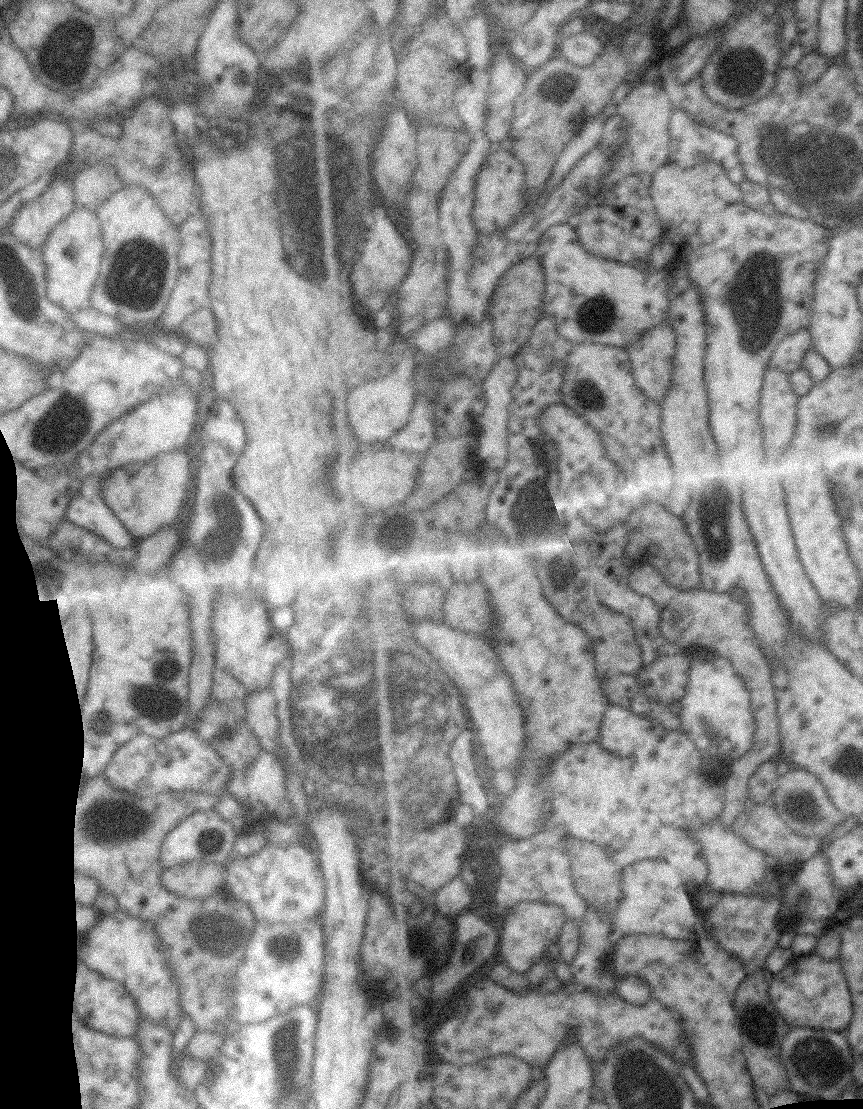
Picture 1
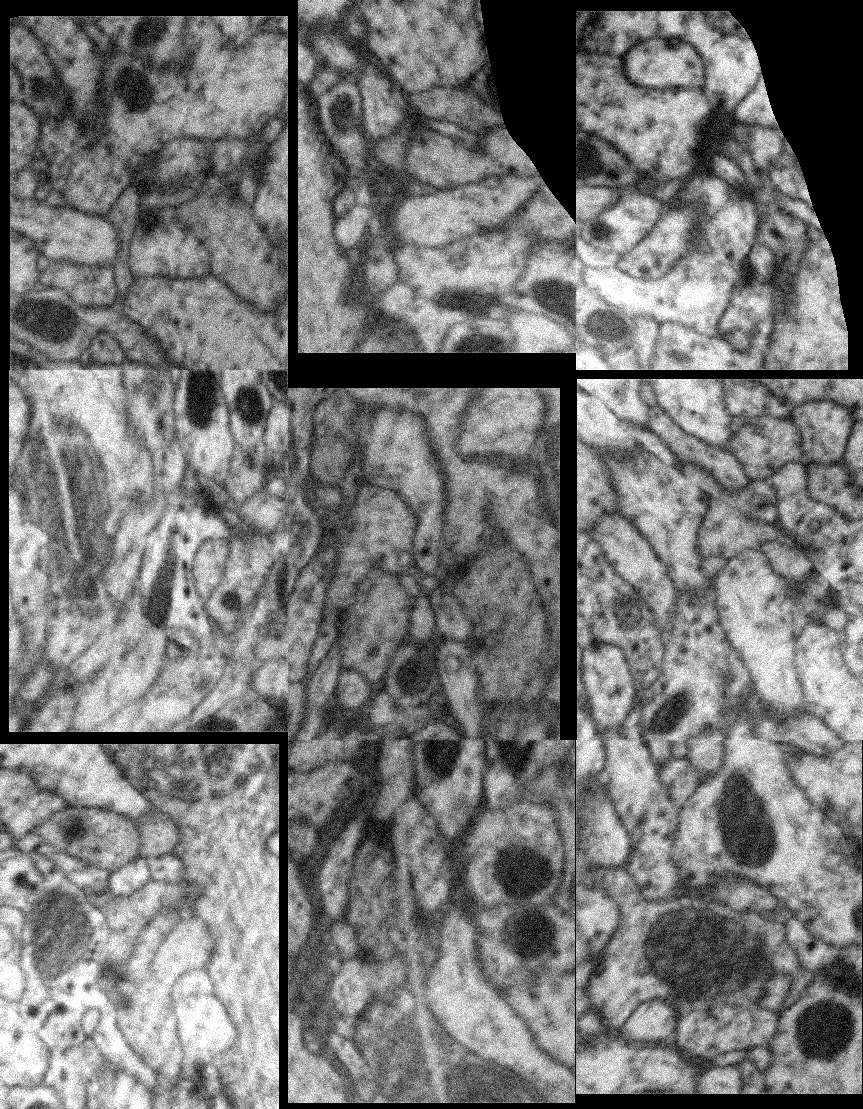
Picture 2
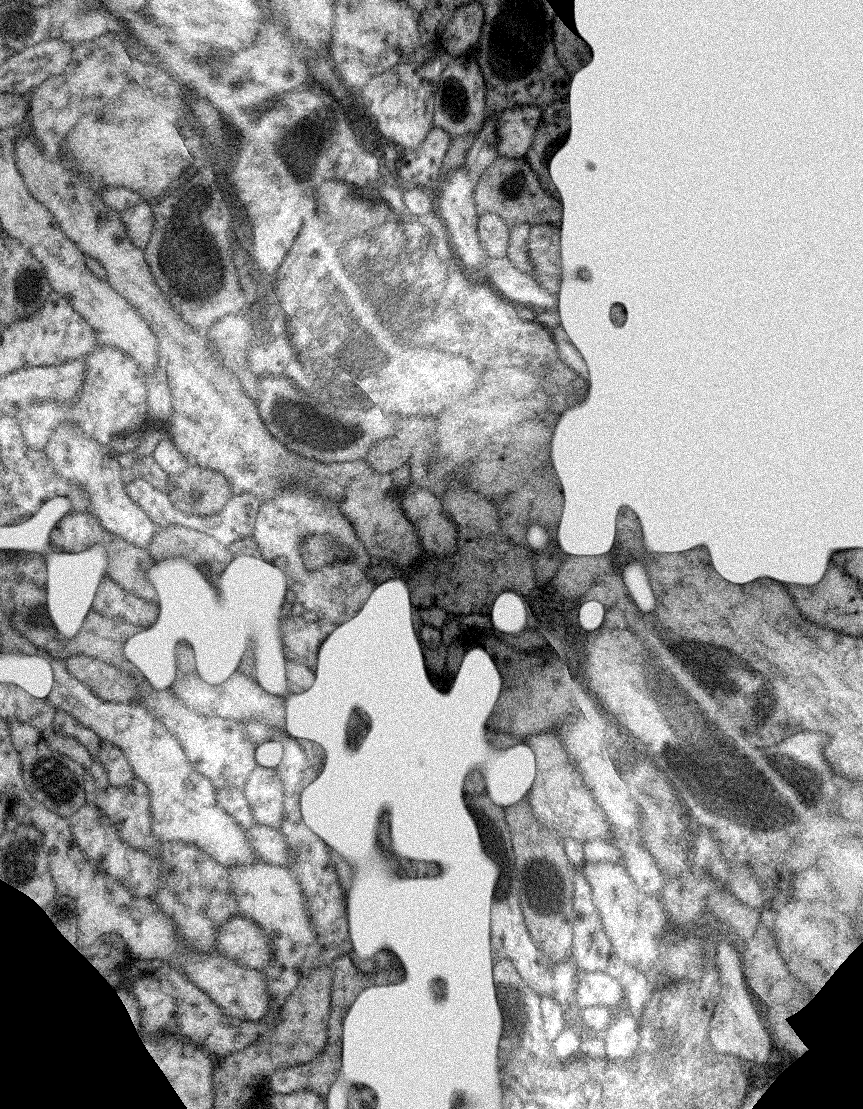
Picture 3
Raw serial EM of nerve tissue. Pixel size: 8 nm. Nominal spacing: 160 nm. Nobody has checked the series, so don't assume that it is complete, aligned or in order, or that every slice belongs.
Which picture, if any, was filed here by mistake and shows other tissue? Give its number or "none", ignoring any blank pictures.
none

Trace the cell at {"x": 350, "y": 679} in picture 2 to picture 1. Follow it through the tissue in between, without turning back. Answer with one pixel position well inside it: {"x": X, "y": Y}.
{"x": 585, "y": 50}

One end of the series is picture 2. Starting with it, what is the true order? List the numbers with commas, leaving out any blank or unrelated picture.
2, 1, 3

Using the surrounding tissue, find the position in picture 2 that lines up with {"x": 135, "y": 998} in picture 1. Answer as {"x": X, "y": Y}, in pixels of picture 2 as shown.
{"x": 645, "y": 82}

